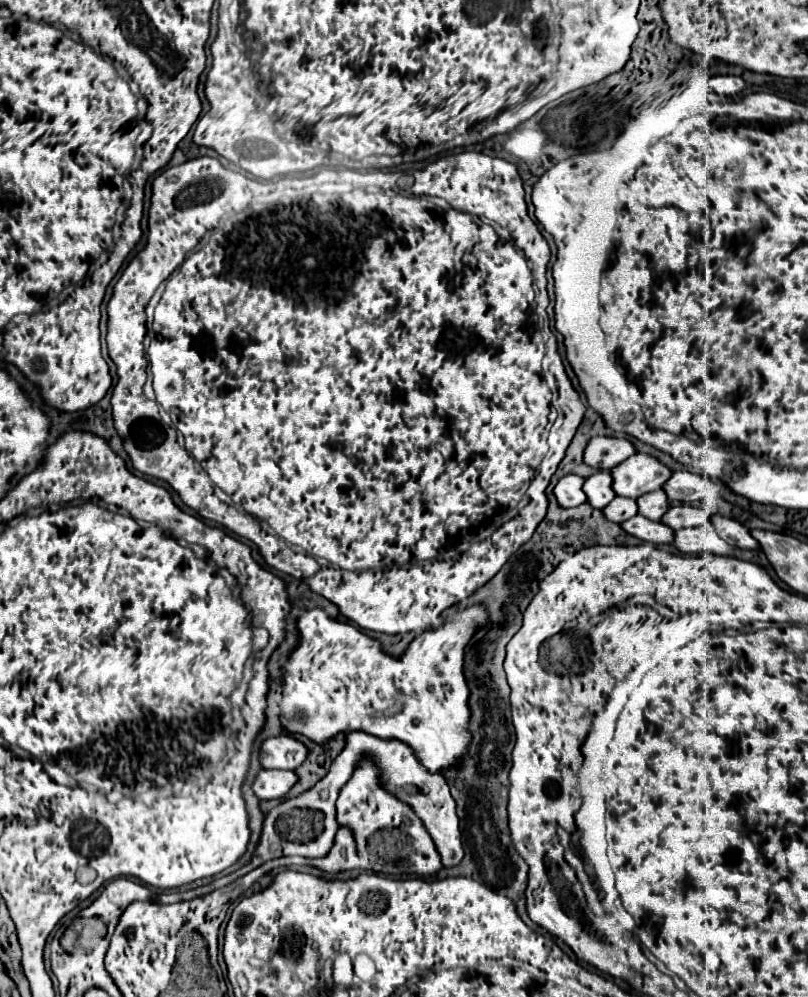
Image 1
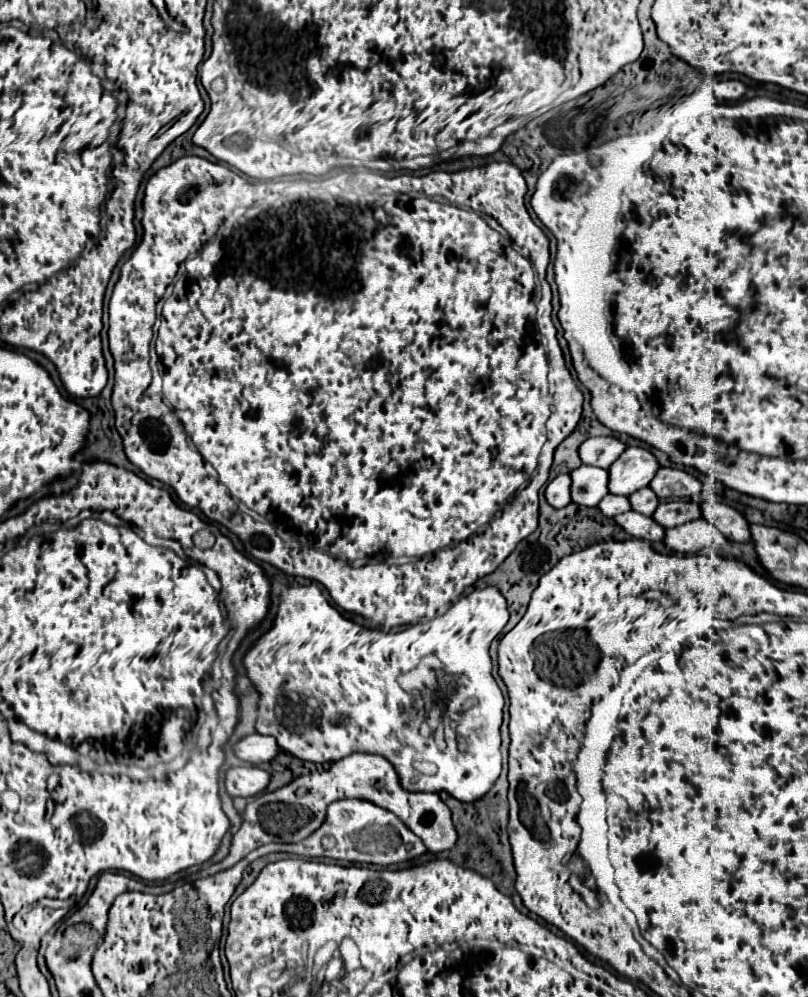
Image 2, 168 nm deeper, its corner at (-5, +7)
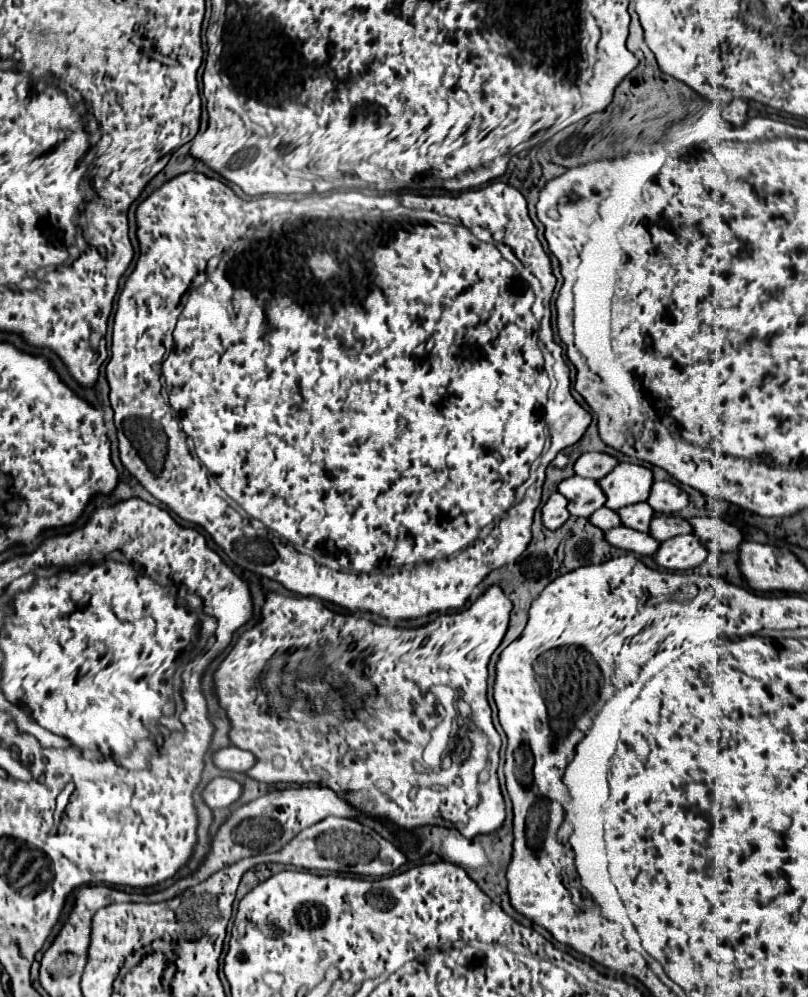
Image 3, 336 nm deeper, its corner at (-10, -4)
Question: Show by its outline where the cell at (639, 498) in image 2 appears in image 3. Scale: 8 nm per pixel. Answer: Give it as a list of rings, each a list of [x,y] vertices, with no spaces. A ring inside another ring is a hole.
[[[639,502],[639,504],[631,504],[627,508],[621,508],[619,516],[621,516],[625,526],[635,528],[639,532],[649,532],[649,522],[653,518],[653,508],[647,502]]]

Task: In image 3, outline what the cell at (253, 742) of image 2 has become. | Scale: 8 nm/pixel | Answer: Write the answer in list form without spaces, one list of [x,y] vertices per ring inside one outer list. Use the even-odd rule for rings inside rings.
[[[235,746],[229,748],[221,748],[219,752],[213,754],[213,762],[221,768],[221,770],[229,770],[229,772],[247,772],[257,764],[255,754],[251,754],[249,750],[241,750]]]

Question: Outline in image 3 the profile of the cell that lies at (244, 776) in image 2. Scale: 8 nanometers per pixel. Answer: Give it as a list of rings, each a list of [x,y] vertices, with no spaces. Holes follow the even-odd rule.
[[[215,778],[207,784],[203,792],[203,800],[211,810],[229,808],[235,804],[243,794],[243,784],[233,778]]]

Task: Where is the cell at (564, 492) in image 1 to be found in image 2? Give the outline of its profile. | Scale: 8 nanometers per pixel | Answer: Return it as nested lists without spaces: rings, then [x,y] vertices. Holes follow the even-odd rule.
[[[558,475],[548,487],[546,487],[546,501],[554,507],[566,507],[570,503],[570,477],[568,475]]]

